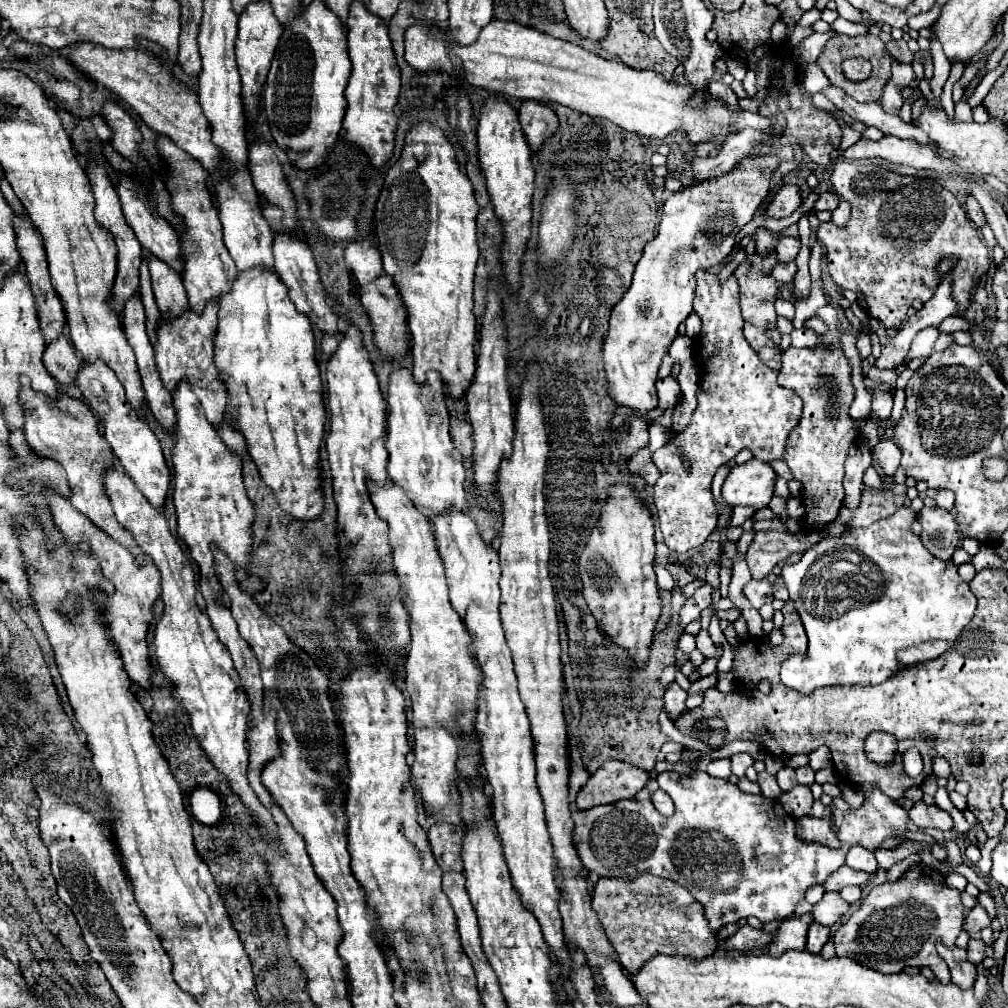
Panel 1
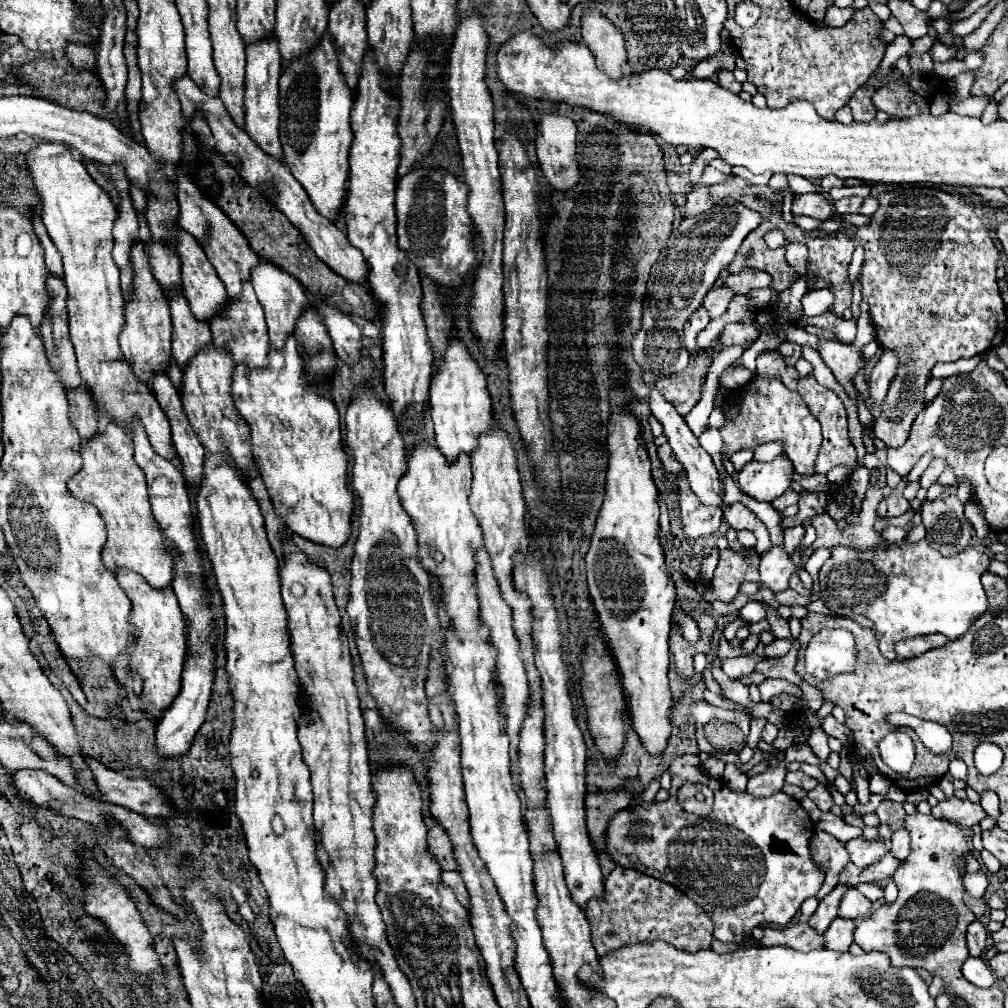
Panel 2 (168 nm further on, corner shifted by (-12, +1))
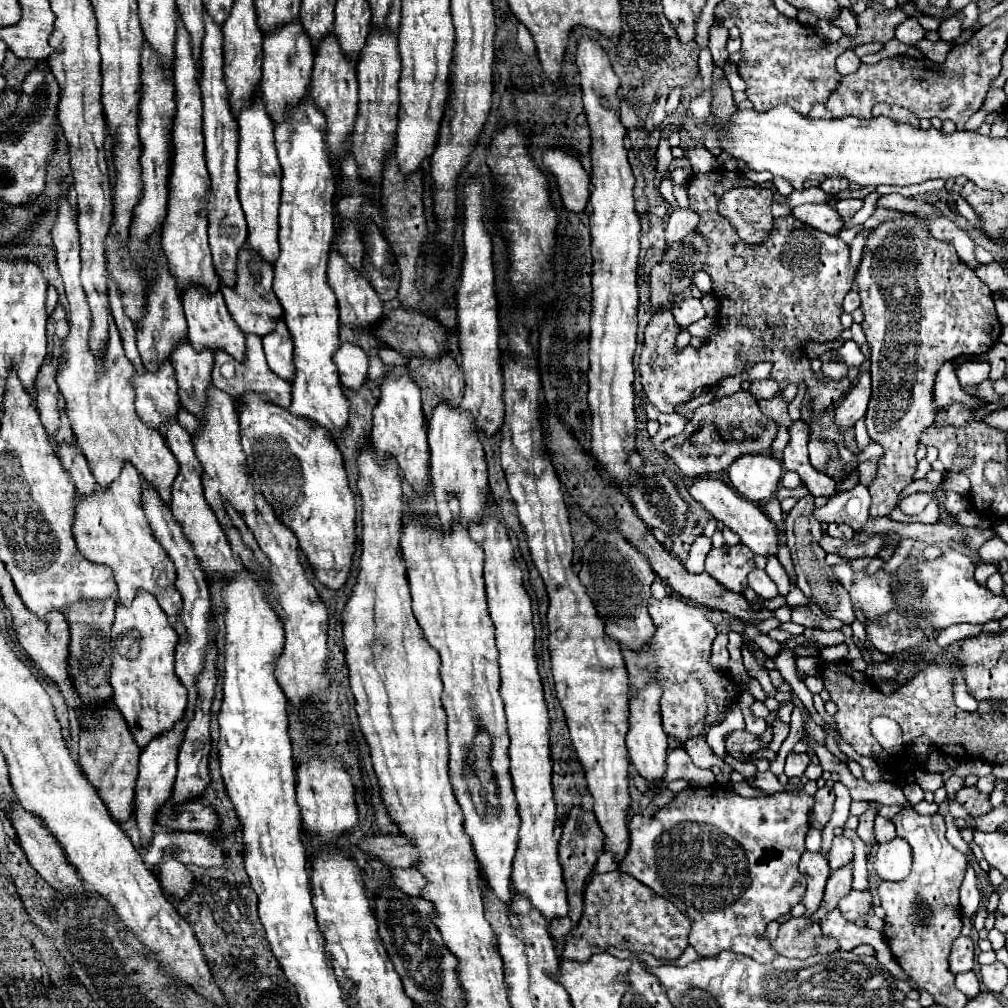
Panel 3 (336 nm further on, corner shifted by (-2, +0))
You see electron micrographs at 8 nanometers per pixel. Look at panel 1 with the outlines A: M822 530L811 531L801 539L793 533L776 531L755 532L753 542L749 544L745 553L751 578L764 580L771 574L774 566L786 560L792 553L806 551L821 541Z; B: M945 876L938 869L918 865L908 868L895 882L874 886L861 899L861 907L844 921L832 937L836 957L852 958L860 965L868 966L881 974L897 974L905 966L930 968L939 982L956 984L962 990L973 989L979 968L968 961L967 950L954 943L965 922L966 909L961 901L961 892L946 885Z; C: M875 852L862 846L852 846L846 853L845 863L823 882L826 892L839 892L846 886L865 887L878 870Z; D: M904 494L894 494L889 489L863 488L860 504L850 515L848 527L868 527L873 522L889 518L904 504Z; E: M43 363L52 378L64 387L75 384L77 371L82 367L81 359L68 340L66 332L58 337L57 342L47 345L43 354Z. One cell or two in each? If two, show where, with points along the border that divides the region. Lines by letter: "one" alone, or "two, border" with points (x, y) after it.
A: one
B: two, border (954, 946), (944, 945), (939, 940), (935, 944), (936, 952), (947, 966), (951, 982)
C: two, border (844, 863), (854, 869), (872, 874)
D: one
E: one

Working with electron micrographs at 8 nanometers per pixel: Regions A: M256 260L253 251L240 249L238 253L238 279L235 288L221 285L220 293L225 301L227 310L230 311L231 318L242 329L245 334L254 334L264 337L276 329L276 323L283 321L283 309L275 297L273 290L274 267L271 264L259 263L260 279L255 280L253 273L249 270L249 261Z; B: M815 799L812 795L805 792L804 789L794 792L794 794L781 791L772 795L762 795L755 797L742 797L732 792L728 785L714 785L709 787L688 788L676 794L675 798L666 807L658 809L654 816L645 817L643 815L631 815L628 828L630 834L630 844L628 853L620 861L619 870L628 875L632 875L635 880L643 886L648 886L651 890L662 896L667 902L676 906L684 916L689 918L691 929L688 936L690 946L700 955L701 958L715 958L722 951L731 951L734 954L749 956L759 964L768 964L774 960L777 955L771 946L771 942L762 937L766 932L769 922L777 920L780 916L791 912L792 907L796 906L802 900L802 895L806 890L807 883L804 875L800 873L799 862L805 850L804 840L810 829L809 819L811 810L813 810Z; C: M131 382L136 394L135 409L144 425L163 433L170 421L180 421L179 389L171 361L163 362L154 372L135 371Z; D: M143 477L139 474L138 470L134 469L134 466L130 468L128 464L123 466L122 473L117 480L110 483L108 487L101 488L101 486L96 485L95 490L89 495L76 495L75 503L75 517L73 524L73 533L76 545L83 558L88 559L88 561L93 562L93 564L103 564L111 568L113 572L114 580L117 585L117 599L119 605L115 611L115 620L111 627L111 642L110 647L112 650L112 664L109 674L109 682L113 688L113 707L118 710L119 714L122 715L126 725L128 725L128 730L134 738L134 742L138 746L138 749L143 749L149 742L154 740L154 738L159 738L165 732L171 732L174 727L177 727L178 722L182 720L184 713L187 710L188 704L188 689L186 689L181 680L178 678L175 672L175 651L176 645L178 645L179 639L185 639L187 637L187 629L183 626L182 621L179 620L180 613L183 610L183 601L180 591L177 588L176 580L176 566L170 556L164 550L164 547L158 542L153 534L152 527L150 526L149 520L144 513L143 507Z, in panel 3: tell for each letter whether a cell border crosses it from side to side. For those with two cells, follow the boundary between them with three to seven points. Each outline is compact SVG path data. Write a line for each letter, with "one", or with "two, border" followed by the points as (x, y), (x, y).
A: one
B: one
C: one
D: two, border (119, 603), (128, 606), (135, 595), (144, 589), (155, 598), (171, 627), (180, 637)

